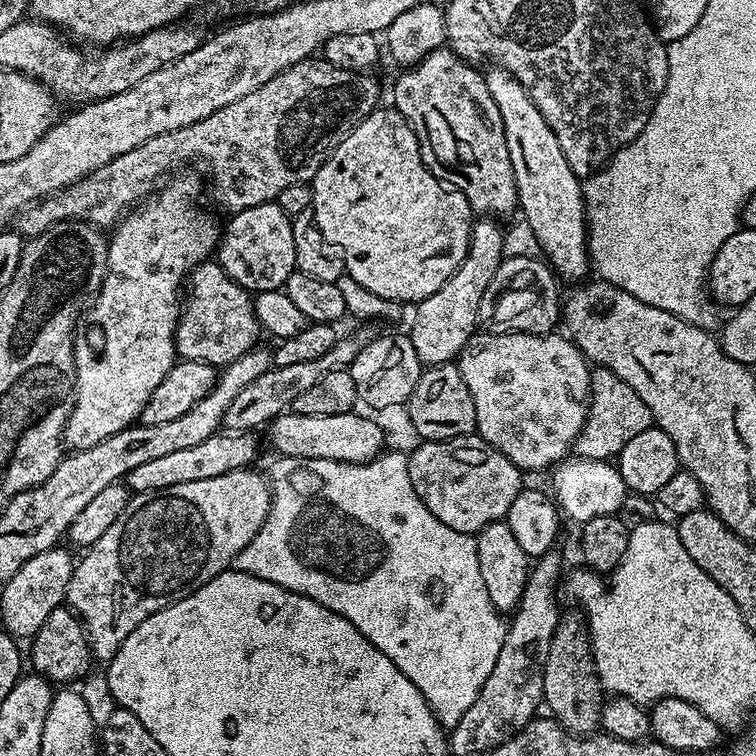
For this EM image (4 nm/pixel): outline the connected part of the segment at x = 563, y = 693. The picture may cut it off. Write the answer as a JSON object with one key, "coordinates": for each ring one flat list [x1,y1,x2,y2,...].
{"coordinates":[[565,611,554,630,550,654,546,654,544,667,544,704,552,711,549,712,551,719,565,732,587,736,600,728,600,709,606,696,596,676,588,621,579,611,576,612]]}

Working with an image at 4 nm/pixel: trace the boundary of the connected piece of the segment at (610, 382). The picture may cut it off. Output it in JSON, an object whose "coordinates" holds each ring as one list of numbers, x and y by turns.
{"coordinates":[[593,367,590,372,590,390,588,391,588,413,586,422,578,434,574,445,575,455,591,460,611,461,620,455,622,446,630,442,642,430,653,427,654,421,646,402,622,382,609,368]]}

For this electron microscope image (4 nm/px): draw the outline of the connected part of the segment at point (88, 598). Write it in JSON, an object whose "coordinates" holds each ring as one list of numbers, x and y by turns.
{"coordinates":[[252,468,230,470,219,478,205,478,202,482,182,482,182,486,166,486,166,490,137,492,118,514,114,526,98,538,98,542,87,545,84,557,75,561,72,577,68,583,67,607,80,617,84,633,88,635,88,645,97,661,107,662,118,654,122,642,150,614,170,606,175,600,189,596,201,588,219,572,227,572,233,567,236,556,262,530,266,514,272,505,272,489]]}

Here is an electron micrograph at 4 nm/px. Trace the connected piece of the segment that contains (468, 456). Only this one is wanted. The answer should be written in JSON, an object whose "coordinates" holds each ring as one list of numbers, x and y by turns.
{"coordinates":[[478,434,459,436,453,440,430,440,417,443,417,448,408,456,410,482,414,486,414,494,438,518,438,522,446,522,450,530,475,534,494,522,504,520,510,510,510,502,518,498,522,487,521,469,510,462,494,446,490,446]]}

